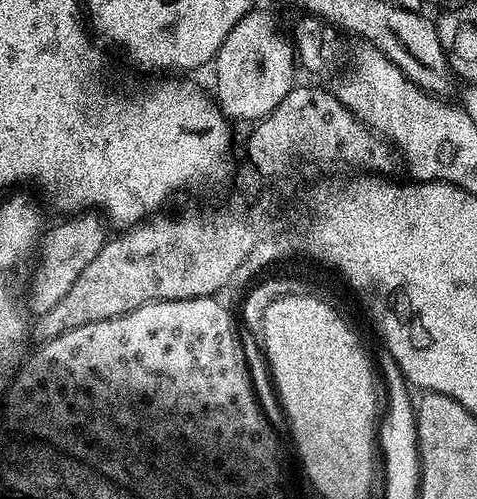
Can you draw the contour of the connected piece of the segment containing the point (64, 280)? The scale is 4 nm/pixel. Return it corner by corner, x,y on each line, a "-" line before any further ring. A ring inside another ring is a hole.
81,211
66,217
69,217
66,221
61,221
50,229
48,226
44,230
35,250
37,266
34,267
33,277
31,273
31,280
27,285
27,297
38,314
46,313
55,303
59,303
59,299
63,299
63,295
67,295
71,283
75,283
75,279
79,277
79,271
83,271
83,267
91,263
91,259
105,246
107,240
106,222
96,212

